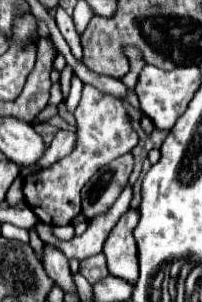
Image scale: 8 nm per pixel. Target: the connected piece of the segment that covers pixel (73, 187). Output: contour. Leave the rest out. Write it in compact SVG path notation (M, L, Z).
M84 84L82 98L74 110L78 122L78 144L72 154L54 162L48 168L40 168L24 178L24 198L34 210L40 222L52 226L66 226L80 214L80 190L82 186L106 164L118 156L130 152L138 144L138 134L132 130L123 101L110 94L102 94L90 84Z

